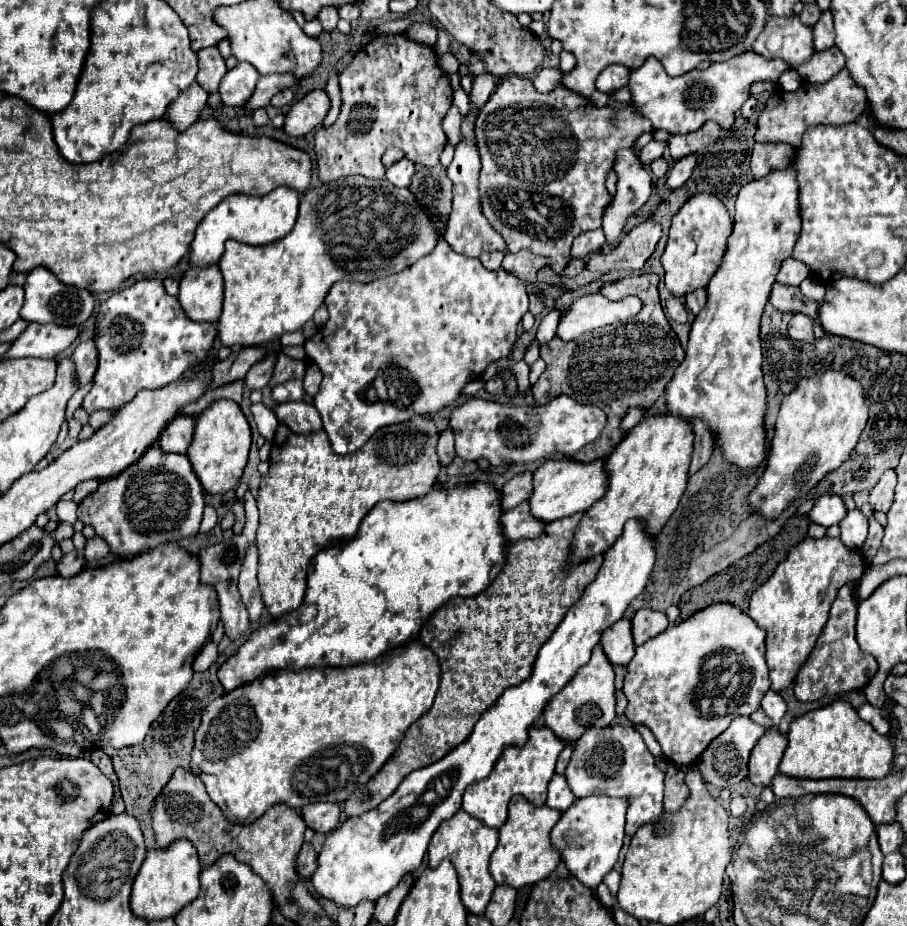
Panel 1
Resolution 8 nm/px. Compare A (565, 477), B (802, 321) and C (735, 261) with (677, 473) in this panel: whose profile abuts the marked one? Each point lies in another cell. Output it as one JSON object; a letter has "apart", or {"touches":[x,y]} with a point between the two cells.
{"A":{"touches":[607,486]},"B":"apart","C":{"touches":[678,414]}}

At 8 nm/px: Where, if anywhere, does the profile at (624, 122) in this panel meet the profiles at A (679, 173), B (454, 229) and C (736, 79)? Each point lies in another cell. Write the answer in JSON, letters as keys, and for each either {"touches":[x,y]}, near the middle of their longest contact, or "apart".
{"A":"apart","B":{"touches":[478,189]},"C":{"touches":[642,116]}}

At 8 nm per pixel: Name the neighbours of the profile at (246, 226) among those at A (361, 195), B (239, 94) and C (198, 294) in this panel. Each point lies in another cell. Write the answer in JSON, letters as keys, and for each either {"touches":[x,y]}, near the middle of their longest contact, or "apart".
{"A":{"touches":[266,243]},"B":"apart","C":{"touches":[203,265]}}

